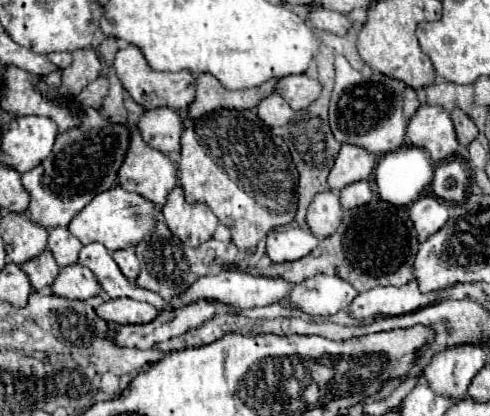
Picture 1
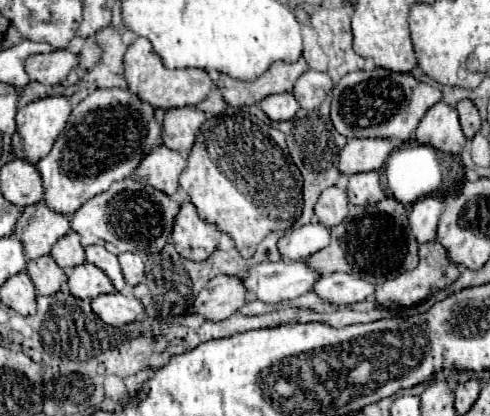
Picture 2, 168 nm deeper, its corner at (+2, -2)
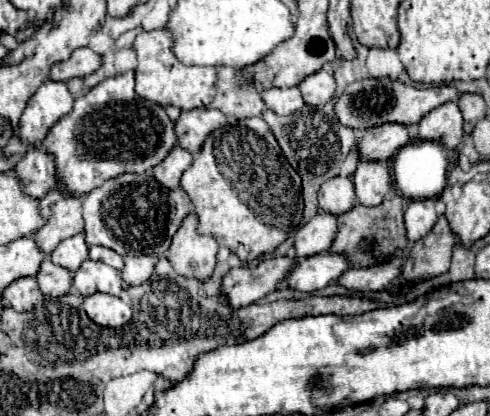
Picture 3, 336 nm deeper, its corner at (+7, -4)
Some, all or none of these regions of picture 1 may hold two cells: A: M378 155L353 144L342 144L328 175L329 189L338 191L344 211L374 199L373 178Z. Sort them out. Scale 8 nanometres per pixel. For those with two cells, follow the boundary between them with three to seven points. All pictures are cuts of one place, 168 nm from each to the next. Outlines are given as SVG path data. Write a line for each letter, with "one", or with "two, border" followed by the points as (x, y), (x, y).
A: two, border (370, 179), (359, 179), (347, 183), (338, 191)

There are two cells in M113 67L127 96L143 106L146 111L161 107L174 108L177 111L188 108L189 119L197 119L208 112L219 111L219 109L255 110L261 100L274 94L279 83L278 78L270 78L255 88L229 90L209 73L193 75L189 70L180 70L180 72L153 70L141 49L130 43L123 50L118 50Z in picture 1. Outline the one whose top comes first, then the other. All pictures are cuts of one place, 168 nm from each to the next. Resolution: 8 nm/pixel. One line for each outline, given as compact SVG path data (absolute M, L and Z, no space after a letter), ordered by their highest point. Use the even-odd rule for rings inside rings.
M128 43L126 48L118 50L115 55L114 72L125 88L127 96L147 110L155 108L174 108L177 111L185 110L193 103L196 96L196 75L189 70L180 72L164 72L153 70L141 49Z
M209 73L196 75L196 96L188 107L188 118L197 119L219 109L255 110L267 96L274 94L278 78L270 78L255 88L229 90Z

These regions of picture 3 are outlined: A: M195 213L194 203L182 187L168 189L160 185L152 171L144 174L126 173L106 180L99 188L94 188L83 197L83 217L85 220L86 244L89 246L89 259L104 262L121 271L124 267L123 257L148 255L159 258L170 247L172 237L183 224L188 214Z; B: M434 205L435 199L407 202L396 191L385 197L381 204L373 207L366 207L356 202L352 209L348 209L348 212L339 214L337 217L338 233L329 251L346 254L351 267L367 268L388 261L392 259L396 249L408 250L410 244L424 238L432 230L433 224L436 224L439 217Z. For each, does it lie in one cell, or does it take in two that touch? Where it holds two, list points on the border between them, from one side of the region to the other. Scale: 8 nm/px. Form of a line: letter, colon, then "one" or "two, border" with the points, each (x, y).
A: two, border (89, 246), (104, 245), (110, 247), (122, 257)
B: two, border (406, 201), (403, 211), (403, 222), (405, 236), (410, 243)

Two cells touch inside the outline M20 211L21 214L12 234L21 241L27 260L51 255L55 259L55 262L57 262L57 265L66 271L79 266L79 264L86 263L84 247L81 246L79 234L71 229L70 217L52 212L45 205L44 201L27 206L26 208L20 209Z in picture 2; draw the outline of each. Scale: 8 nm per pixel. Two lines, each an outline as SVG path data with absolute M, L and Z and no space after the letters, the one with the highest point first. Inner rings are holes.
M44 201L20 211L12 234L21 241L27 260L50 255L53 243L72 231L70 217L52 212Z
M69 231L68 234L54 242L50 255L53 256L57 265L66 271L86 263L84 247L81 246L79 234L74 231Z

